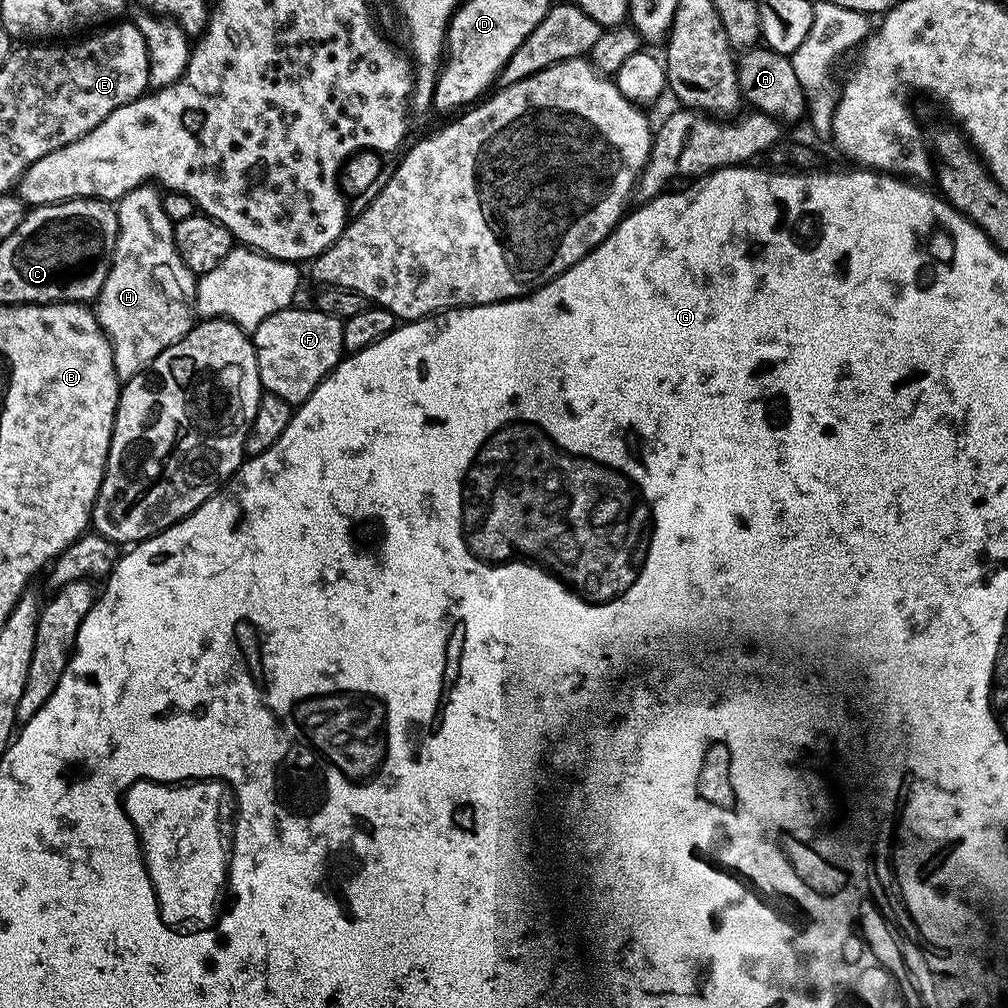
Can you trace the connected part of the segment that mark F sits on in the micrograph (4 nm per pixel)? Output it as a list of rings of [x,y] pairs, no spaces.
[[[315,306],[283,308],[263,320],[251,333],[256,347],[260,387],[278,394],[287,404],[299,406],[335,368],[345,351],[342,330],[344,321],[320,312]]]

